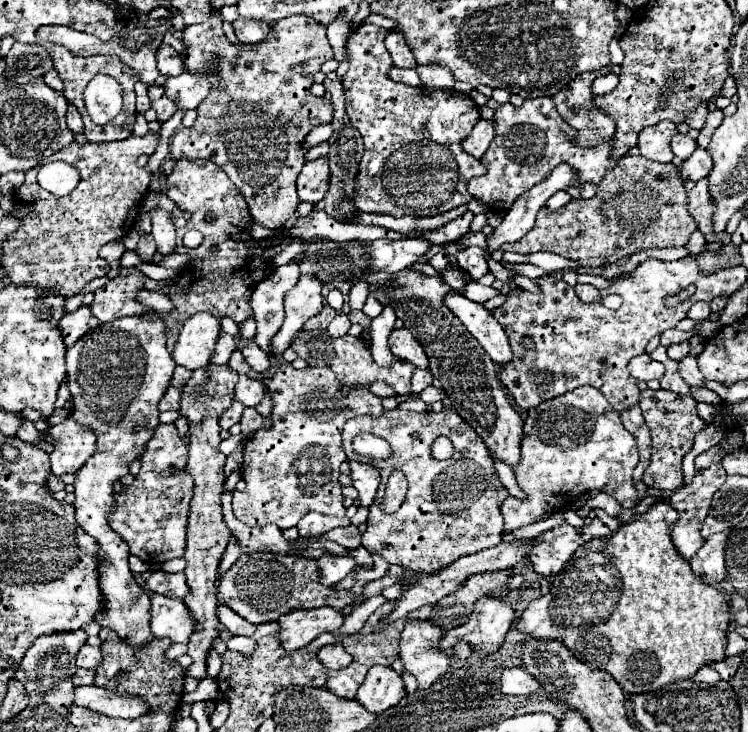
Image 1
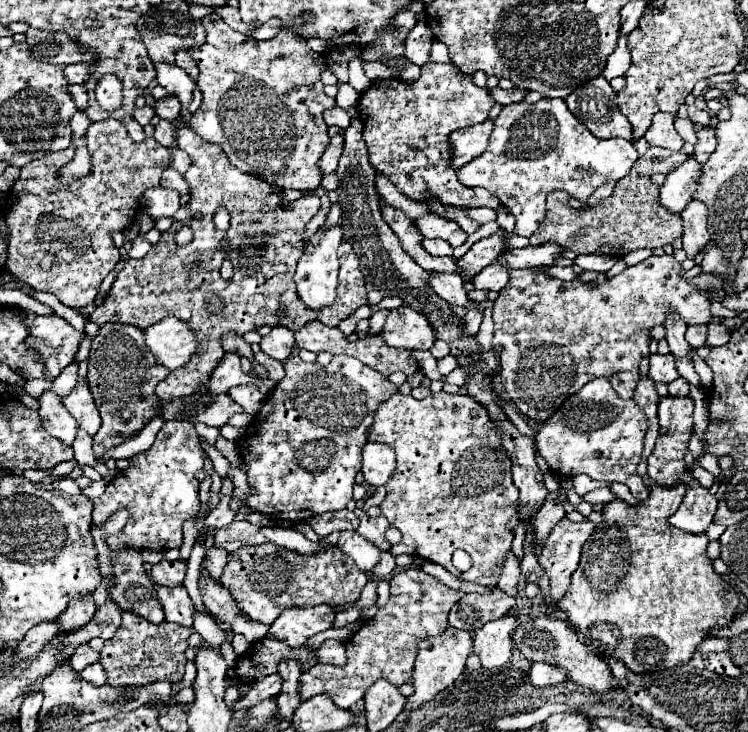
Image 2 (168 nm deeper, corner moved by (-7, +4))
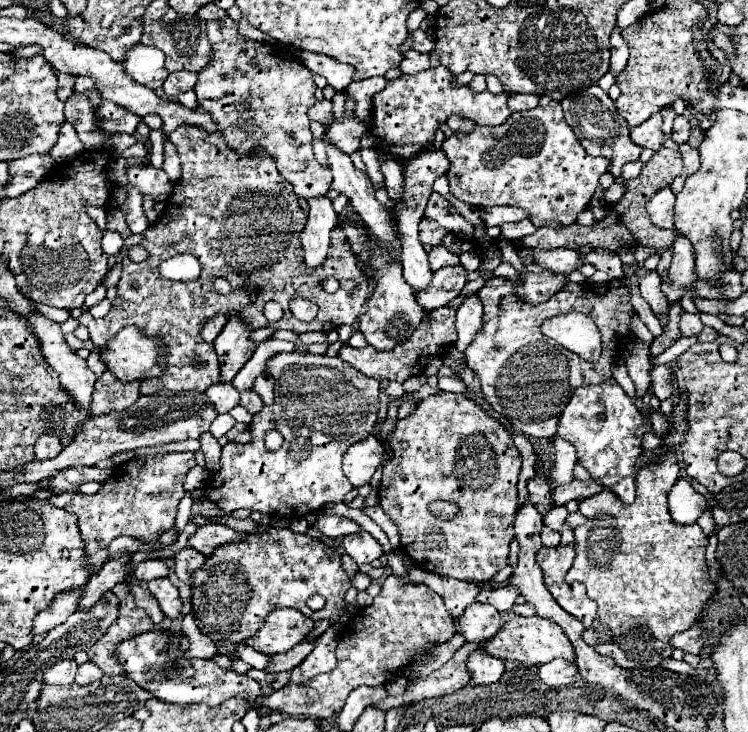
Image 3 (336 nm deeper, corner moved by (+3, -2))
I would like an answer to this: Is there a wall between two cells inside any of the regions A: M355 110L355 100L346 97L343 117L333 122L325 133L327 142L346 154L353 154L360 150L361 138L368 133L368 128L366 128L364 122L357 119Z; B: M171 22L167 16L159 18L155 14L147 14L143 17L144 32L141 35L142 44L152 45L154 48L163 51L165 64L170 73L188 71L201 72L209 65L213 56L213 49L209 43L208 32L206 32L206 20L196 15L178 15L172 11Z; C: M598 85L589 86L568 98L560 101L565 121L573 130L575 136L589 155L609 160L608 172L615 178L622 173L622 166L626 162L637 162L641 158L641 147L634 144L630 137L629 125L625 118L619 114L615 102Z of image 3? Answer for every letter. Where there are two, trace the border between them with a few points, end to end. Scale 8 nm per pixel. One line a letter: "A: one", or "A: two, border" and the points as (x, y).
A: one
B: one
C: one

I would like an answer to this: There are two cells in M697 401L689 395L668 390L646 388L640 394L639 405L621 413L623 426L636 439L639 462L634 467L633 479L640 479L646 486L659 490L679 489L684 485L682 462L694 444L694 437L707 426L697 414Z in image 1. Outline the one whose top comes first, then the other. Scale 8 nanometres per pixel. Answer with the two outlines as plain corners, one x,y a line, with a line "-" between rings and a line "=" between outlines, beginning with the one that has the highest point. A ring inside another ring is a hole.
650,388
641,392
639,406
651,432
650,463
641,479
646,486
676,491
684,485
682,462
693,447
696,434
707,426
707,423
698,417
696,403
690,394
681,395
664,389
=
639,405
627,408
621,413
623,426
629,433
632,433
636,439
637,449
639,452
639,462
634,467
633,479
638,482
642,479
646,468
650,463
651,456
651,432
646,425
642,409

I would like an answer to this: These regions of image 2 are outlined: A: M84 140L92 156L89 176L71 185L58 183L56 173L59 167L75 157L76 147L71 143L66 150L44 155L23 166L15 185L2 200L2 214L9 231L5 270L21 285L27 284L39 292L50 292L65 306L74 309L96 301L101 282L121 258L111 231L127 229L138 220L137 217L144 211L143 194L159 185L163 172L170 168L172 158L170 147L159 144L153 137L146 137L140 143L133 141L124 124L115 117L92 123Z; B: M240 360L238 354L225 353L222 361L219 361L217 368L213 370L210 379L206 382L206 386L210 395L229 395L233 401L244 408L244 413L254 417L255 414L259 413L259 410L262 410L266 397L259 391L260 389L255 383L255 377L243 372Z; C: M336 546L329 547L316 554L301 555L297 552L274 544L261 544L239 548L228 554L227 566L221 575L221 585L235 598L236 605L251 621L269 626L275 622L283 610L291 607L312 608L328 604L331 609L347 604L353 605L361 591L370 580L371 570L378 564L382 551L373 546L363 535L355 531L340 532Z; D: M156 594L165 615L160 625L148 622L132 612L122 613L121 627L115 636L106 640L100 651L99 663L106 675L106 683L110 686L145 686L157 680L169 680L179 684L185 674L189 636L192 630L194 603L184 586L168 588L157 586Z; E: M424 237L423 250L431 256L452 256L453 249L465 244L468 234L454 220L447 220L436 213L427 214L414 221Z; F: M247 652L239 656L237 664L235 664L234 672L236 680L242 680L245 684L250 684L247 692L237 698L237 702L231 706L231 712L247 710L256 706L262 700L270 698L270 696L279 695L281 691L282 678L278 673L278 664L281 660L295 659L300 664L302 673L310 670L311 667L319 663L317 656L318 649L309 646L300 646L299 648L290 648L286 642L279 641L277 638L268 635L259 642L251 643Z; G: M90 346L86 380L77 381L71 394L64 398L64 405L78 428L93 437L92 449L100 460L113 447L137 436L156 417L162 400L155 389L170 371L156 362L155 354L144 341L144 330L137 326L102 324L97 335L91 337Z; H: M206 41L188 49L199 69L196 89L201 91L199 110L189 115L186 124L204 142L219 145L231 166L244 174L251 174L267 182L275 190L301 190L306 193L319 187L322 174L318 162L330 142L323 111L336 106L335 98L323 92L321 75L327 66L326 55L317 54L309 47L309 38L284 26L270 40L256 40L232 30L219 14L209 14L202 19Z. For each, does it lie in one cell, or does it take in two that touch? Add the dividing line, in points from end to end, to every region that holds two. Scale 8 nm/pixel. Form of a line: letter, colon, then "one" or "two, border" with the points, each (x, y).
A: one
B: two, border (254, 382), (236, 385), (228, 394)
C: two, border (336, 546), (362, 571), (368, 574)
D: two, border (164, 622), (173, 621), (191, 627)
E: two, border (424, 238), (442, 238), (453, 248)
F: two, border (277, 673), (270, 673), (250, 684)
G: two, border (86, 380), (94, 406), (101, 419), (101, 423), (94, 436)
H: one

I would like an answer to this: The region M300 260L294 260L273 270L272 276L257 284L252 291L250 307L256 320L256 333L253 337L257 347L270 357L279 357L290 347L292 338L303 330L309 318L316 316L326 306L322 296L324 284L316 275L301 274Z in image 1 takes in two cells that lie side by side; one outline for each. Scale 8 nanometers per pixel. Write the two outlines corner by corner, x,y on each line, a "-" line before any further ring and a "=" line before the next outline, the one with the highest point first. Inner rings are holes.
294,260
273,270
272,276
257,284
252,291
250,307
256,320
253,337
257,347
269,356
273,350
273,339
285,319
284,294
296,286
301,276
300,260
=
301,274
296,286
284,294
285,319
280,331
274,336
270,357
281,356
290,347
292,338
303,330
304,323
326,306
322,296
323,286
316,275

